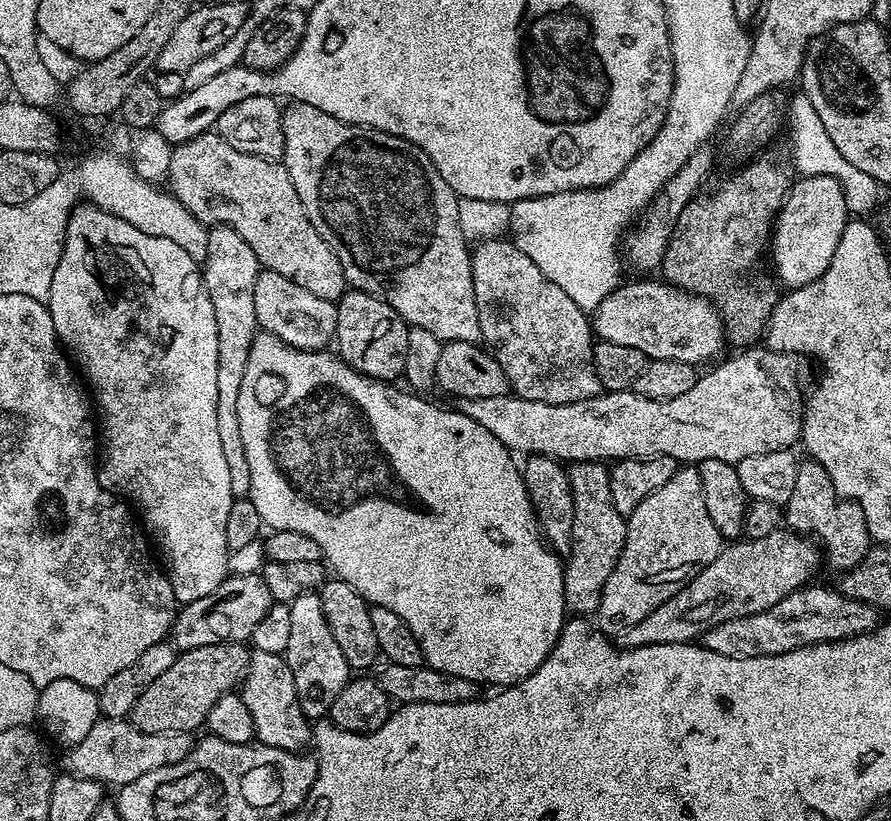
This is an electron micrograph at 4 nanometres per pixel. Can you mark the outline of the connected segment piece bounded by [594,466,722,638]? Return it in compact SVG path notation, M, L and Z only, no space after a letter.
M696 466L677 467L674 478L658 486L658 490L650 494L650 498L645 498L639 504L638 510L627 516L626 523L628 529L622 554L610 578L606 578L602 602L598 602L598 610L594 613L596 627L609 638L619 637L630 626L642 622L642 618L646 618L650 610L658 610L662 602L678 594L678 590L682 590L684 585L691 582L702 570L706 570L706 566L710 566L714 558L718 558L722 547L722 538L706 510L706 498L702 498L702 478L699 467Z

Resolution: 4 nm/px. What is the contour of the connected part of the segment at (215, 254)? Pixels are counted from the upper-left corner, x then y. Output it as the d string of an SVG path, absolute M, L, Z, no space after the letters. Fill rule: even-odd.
M209 227L208 237L210 242L206 245L202 271L210 302L214 302L214 322L218 322L218 434L226 466L230 466L232 495L244 498L250 493L250 466L247 465L246 446L242 444L242 430L238 428L238 394L242 394L242 378L246 374L252 340L258 334L254 282L262 269L246 238L233 228Z

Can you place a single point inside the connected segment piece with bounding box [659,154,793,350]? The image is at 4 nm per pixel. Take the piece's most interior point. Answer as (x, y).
(731, 227)

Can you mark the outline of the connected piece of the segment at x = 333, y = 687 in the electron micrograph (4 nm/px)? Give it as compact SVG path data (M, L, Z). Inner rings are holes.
M316 592L302 594L302 598L290 606L290 646L286 646L283 657L290 666L290 674L294 674L296 679L296 693L304 715L312 722L327 717L334 698L338 698L348 685L350 669L338 642L334 642L334 634L330 634L326 614L322 614L322 602Z

